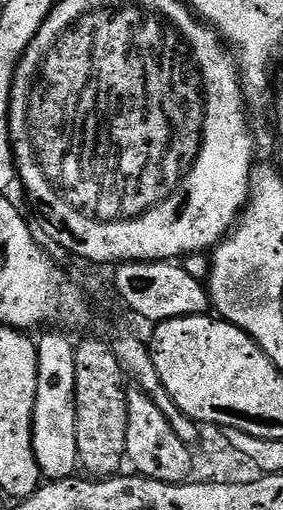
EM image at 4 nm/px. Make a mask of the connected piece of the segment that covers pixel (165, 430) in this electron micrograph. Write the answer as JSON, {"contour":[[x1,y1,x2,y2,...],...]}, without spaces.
{"contour":[[137,389,127,392,127,428,125,453,127,462,137,474,150,477,152,480,166,481,167,484,187,482,192,476,193,450,183,443,173,426,166,421,166,416,150,401,146,393]]}

